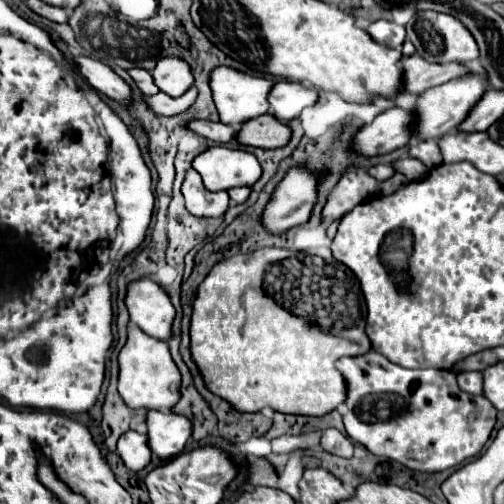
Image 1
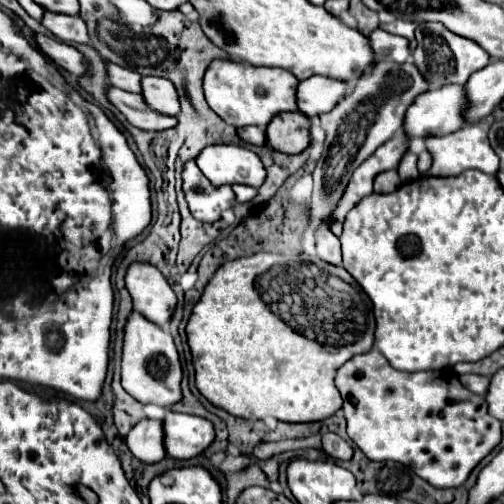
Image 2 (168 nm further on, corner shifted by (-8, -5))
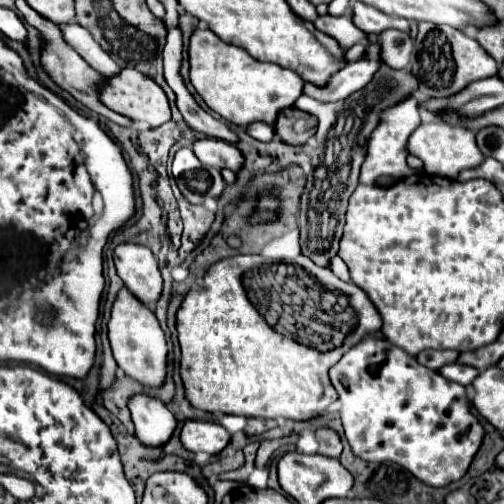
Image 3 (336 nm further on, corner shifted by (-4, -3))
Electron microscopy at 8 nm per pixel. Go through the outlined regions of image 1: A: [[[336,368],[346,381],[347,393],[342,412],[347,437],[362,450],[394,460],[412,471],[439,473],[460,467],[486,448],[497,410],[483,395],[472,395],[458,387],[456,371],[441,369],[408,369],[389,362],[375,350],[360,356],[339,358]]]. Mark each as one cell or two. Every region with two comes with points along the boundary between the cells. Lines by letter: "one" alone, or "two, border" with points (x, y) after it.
A: one

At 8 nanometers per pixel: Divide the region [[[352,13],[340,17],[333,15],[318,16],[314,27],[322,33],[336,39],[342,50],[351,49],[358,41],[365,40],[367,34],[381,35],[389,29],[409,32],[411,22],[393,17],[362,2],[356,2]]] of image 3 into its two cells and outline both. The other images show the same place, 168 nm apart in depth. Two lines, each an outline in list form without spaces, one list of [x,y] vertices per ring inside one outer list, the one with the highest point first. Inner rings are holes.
[[[356,2],[354,10],[350,13],[353,25],[364,34],[381,35],[389,29],[409,32],[411,22],[400,17],[393,17],[362,2]]]
[[[348,13],[340,17],[333,17],[329,14],[318,16],[313,24],[318,31],[336,39],[342,50],[351,49],[353,45],[357,45],[358,41],[367,38],[367,34],[364,34],[353,25],[351,16]]]

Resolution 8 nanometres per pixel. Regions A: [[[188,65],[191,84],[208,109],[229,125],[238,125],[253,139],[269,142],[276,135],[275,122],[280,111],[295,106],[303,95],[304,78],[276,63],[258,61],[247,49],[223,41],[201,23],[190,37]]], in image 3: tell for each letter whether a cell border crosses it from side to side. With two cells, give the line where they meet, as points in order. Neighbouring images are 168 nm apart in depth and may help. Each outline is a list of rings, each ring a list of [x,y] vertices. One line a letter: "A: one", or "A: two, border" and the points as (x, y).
A: two, border (274, 125), (256, 120), (245, 128)

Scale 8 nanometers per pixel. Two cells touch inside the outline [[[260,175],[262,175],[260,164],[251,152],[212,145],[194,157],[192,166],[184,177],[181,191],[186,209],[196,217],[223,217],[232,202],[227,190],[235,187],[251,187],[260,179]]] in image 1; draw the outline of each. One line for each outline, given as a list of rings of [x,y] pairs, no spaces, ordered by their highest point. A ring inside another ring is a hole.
[[[217,144],[195,156],[191,167],[200,174],[204,187],[210,192],[227,191],[235,187],[251,187],[262,175],[258,159],[251,152],[232,150]]]
[[[189,168],[181,186],[185,206],[192,216],[223,217],[232,202],[227,191],[210,192],[196,170]]]

